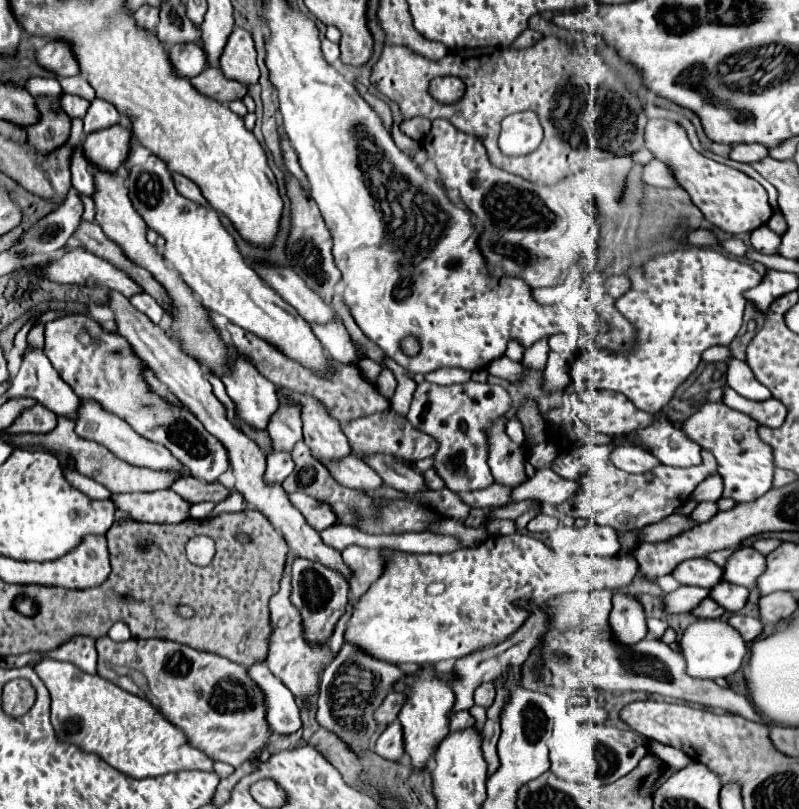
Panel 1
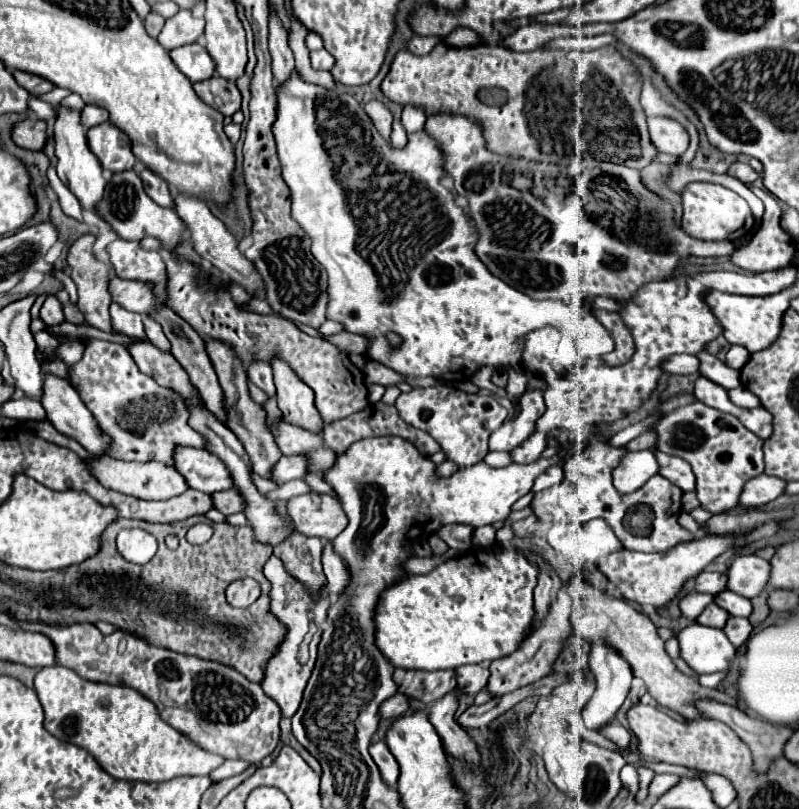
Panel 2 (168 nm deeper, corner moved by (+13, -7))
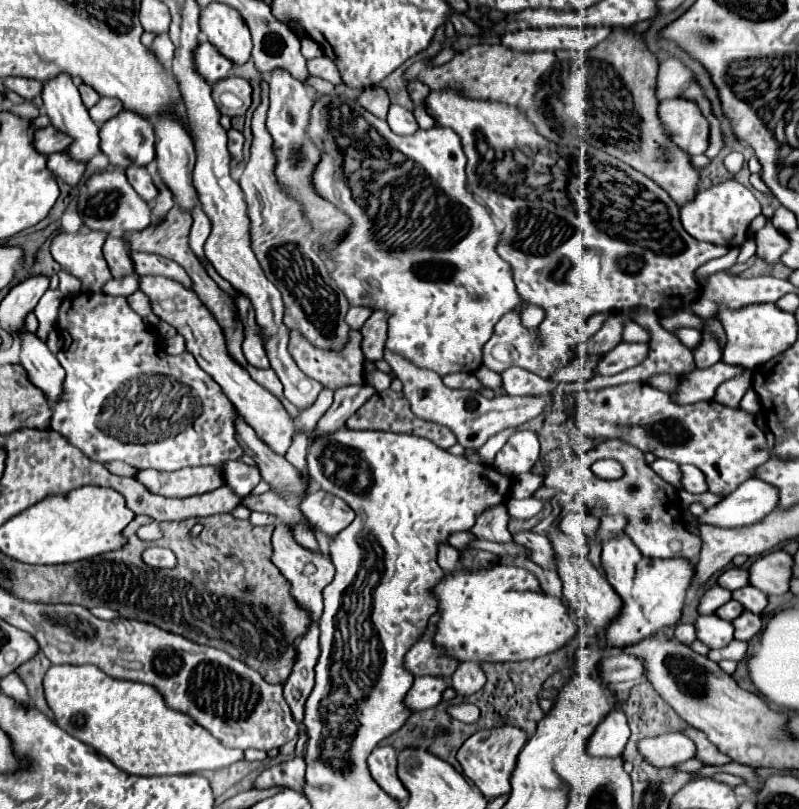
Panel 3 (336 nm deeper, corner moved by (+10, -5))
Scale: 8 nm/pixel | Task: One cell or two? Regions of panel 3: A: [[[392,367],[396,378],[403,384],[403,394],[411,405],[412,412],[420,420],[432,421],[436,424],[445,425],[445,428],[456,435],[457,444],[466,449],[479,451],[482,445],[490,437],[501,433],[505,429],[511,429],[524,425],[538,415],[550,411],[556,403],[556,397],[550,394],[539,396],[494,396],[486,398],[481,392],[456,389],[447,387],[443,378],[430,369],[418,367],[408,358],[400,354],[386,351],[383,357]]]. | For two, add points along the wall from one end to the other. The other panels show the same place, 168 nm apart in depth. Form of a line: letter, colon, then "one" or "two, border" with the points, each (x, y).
A: one

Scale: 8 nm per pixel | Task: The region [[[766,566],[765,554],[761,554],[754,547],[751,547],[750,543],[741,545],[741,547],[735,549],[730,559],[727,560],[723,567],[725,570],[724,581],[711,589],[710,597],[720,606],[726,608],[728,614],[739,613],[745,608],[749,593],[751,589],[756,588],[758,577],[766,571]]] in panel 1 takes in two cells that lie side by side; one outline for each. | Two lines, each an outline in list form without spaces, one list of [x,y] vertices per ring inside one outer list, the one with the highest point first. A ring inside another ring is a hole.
[[[750,543],[743,544],[735,549],[723,567],[724,581],[751,591],[756,588],[758,577],[766,571],[766,566],[765,554],[751,547]]]
[[[722,581],[722,583],[711,589],[710,597],[720,606],[726,608],[728,614],[739,613],[745,608],[749,599],[750,591],[744,586],[733,585]]]

